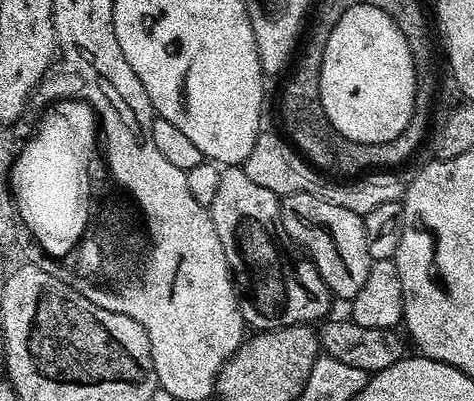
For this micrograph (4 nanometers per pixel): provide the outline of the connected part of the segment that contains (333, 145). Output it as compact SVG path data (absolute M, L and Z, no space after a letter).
M293 79L287 83L282 92L282 101L278 108L282 111L282 124L286 127L285 135L289 143L293 144L319 172L330 178L357 178L375 170L394 170L397 164L415 155L410 148L410 128L414 128L411 120L418 120L418 115L412 113L408 126L396 139L383 144L358 144L355 140L342 140L326 120L322 120L322 108L318 108L320 100L320 86L314 84L297 84Z

